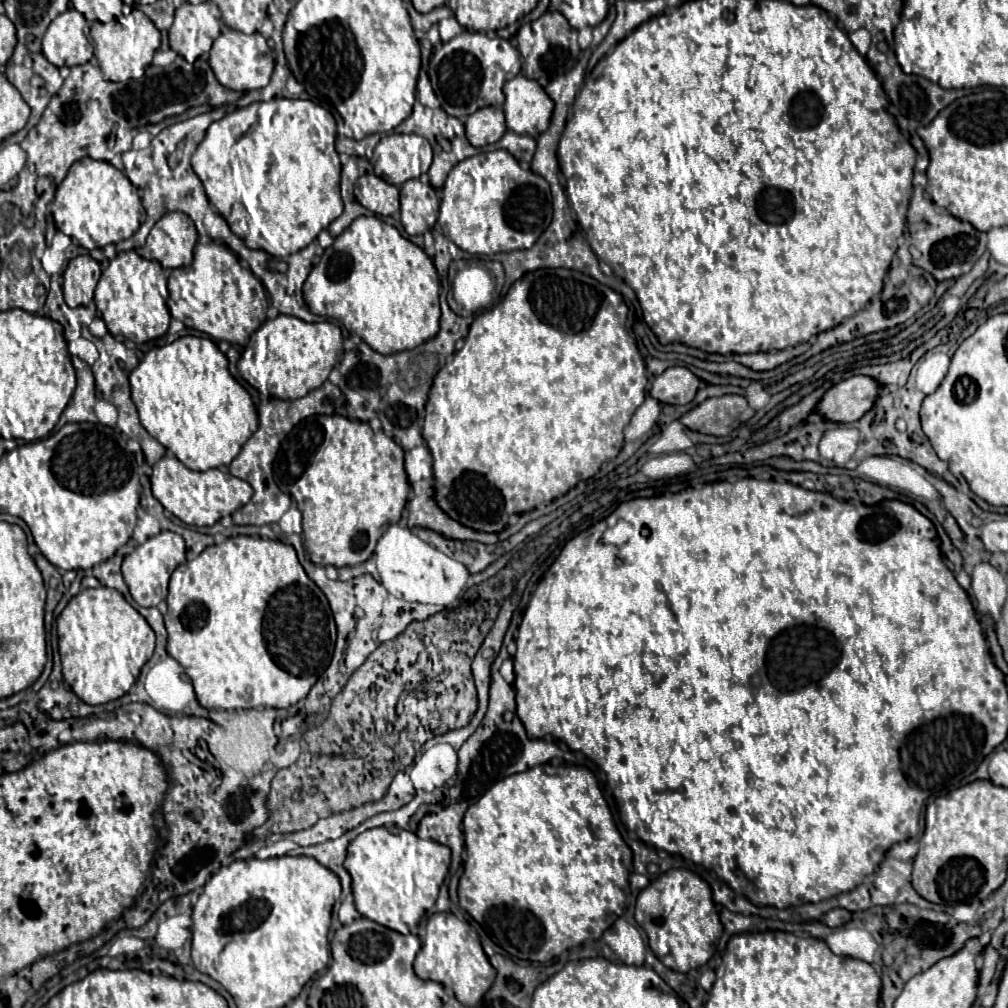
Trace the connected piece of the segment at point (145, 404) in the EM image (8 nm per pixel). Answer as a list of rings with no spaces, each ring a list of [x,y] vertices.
[[[182,336],[172,344],[152,348],[130,372],[130,388],[142,426],[190,470],[228,466],[246,440],[258,430],[258,412],[250,394],[230,376],[228,358],[210,338]]]

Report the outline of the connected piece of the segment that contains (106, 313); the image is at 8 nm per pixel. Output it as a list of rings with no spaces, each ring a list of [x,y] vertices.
[[[134,250],[120,252],[102,272],[102,278],[94,292],[96,308],[106,322],[110,334],[132,340],[136,344],[164,336],[172,320],[166,303],[167,284],[164,269],[160,264],[156,264],[156,260],[146,260]]]

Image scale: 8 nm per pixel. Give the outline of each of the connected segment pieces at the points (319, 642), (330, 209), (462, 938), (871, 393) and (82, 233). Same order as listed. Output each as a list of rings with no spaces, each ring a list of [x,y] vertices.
[[[234,536],[222,544],[208,546],[198,558],[172,572],[166,602],[166,650],[190,676],[196,698],[204,708],[288,708],[310,692],[332,660],[336,626],[328,600],[306,576],[290,544],[268,538]]]
[[[272,98],[268,102],[254,102],[252,106],[240,108],[236,112],[232,112],[232,114],[226,114],[222,120],[214,122],[208,128],[206,138],[198,146],[196,154],[192,156],[192,168],[198,174],[198,178],[202,180],[210,202],[224,216],[230,230],[240,238],[244,236],[244,242],[246,242],[248,248],[260,248],[260,250],[264,250],[264,252],[268,252],[268,254],[272,254],[276,258],[284,258],[288,254],[294,254],[294,252],[306,248],[322,230],[328,228],[330,222],[334,222],[342,214],[344,206],[342,206],[342,198],[340,198],[340,160],[338,160],[338,152],[334,148],[334,138],[336,138],[336,122],[334,122],[332,114],[320,104],[310,102],[310,100]]]
[[[436,912],[430,916],[422,948],[414,960],[414,972],[422,980],[433,980],[442,985],[452,984],[458,1002],[464,1006],[476,1006],[496,978],[496,970],[488,962],[478,934],[470,924],[458,920],[452,912]]]
[[[852,376],[826,390],[814,412],[828,422],[856,422],[876,402],[880,384],[868,376]]]
[[[92,158],[78,160],[56,190],[56,226],[86,250],[104,248],[106,244],[118,244],[120,240],[130,238],[140,226],[140,216],[142,204],[138,188],[110,162]]]

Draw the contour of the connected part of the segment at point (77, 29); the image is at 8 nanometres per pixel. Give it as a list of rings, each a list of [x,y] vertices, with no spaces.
[[[68,8],[64,14],[56,16],[42,40],[42,52],[46,60],[58,68],[86,64],[92,58],[92,46],[84,34],[86,18]]]

